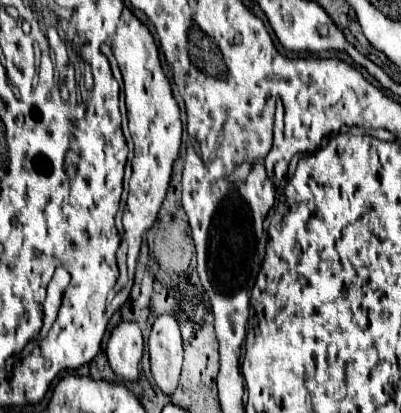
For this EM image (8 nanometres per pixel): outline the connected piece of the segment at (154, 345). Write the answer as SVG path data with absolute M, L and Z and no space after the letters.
M170 315L154 319L152 333L148 339L152 377L160 391L168 397L174 395L182 371L182 335L178 323Z

